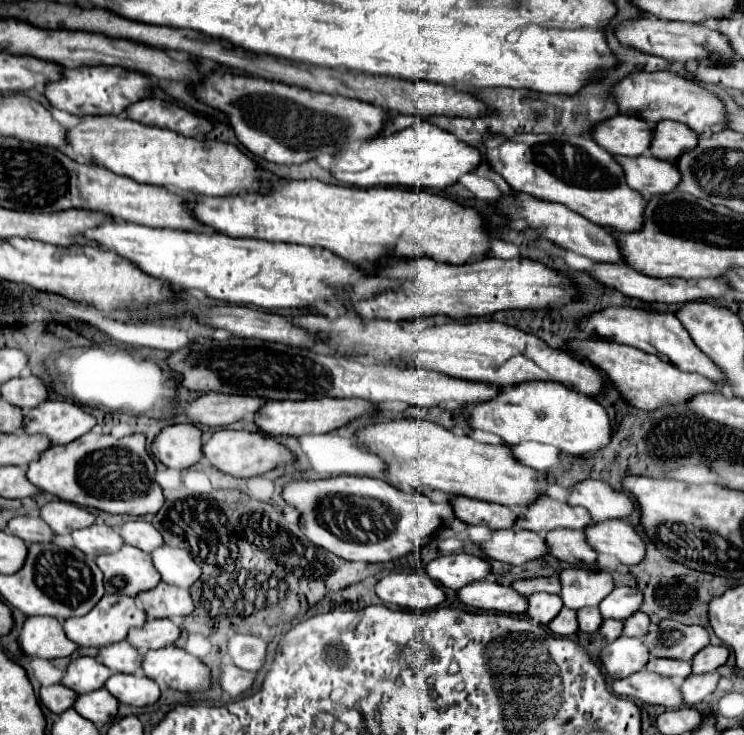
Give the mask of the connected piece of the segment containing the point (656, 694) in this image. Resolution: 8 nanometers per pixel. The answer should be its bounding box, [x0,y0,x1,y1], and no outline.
[612,669,684,709]

